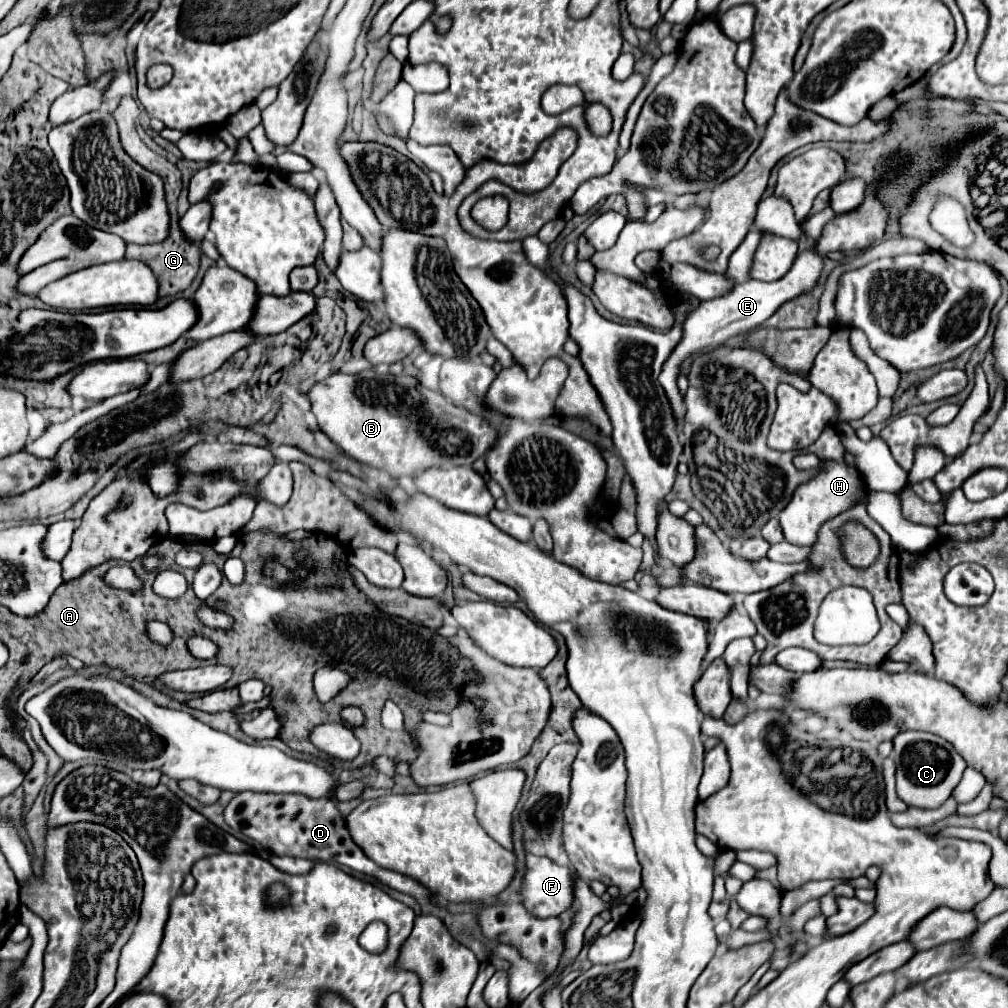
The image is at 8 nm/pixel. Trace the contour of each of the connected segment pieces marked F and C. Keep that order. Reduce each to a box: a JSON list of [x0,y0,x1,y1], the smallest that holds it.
[[523,855,575,915],[891,731,967,809]]

